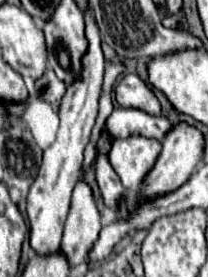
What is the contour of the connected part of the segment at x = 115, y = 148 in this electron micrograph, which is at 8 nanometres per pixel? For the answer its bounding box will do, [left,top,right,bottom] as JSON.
[109,135,161,191]

